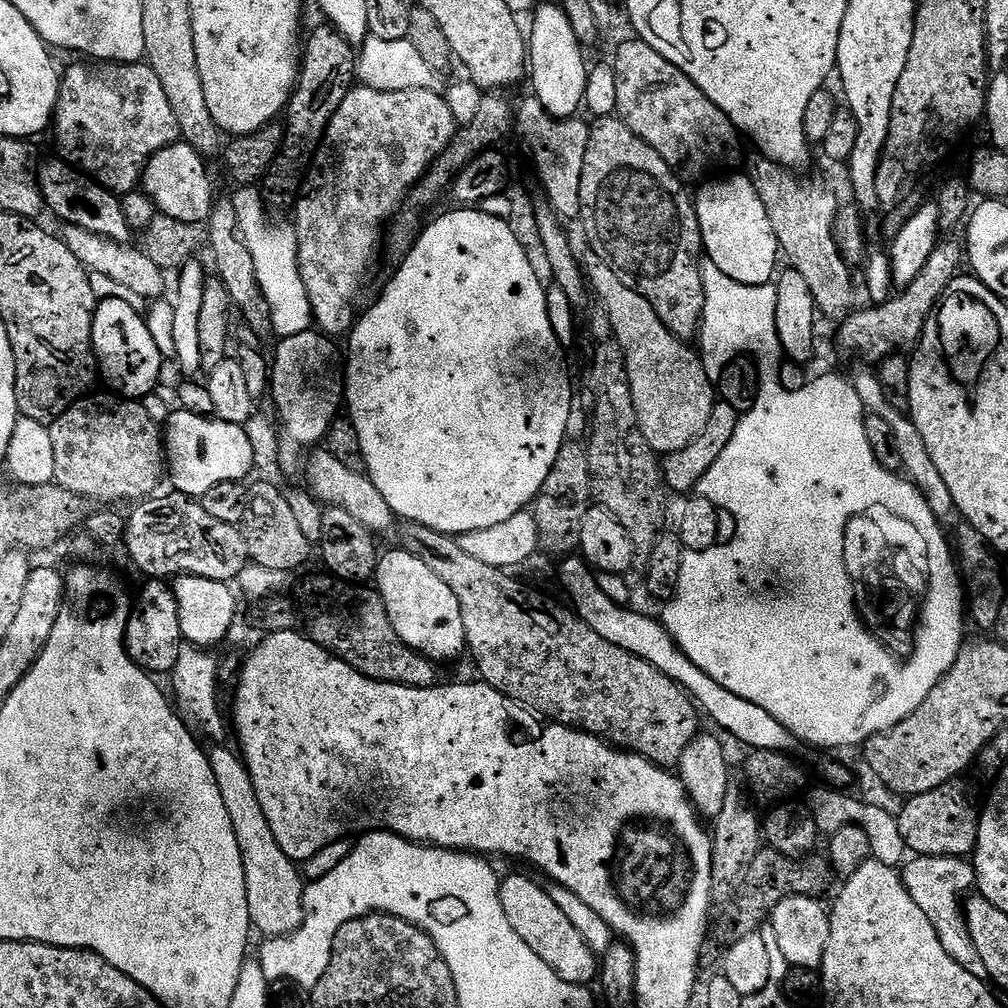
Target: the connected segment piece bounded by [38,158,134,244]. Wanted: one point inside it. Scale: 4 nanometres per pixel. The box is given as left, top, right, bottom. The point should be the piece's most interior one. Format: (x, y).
(72, 196)

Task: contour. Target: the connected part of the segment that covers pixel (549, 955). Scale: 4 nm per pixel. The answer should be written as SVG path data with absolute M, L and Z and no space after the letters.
M504 876L500 885L501 904L524 942L557 974L571 984L591 985L598 976L598 958L574 930L574 922L562 914L547 887L539 888L524 876Z

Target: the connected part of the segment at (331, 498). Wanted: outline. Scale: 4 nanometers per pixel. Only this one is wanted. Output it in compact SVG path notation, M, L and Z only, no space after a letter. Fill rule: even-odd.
M320 446L309 451L302 472L308 475L307 491L311 492L321 505L346 510L346 514L351 514L357 522L362 522L367 532L384 532L391 526L392 520L394 521L394 514L386 498L382 498L378 486L374 486L371 478L363 471L342 466L342 462L338 462L338 458L334 458L334 454L330 454L327 447Z

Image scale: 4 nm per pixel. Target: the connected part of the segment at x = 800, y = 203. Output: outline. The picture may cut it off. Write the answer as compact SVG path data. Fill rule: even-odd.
M759 158L752 164L752 169L746 172L754 190L758 190L758 198L762 198L762 206L766 206L766 214L770 214L770 226L774 226L774 234L780 243L781 253L788 256L788 264L794 271L806 278L810 294L816 303L821 317L829 316L835 322L843 321L844 317L853 311L852 305L852 272L849 261L844 259L840 247L836 245L836 217L838 203L832 192L827 192L820 184L803 184L793 169L785 168L783 164L776 164L773 160Z

